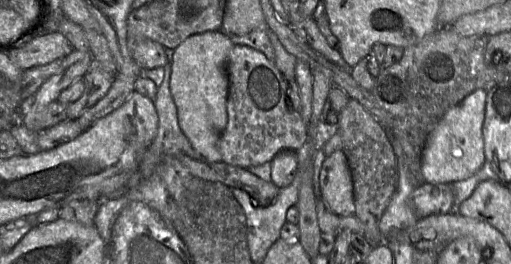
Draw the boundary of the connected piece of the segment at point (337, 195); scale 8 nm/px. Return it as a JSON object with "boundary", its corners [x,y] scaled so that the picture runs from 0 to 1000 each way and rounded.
{"boundary":[[[671,568],[638,591],[626,652],[628,750],[661,818],[693,818],[691,678]]]}

